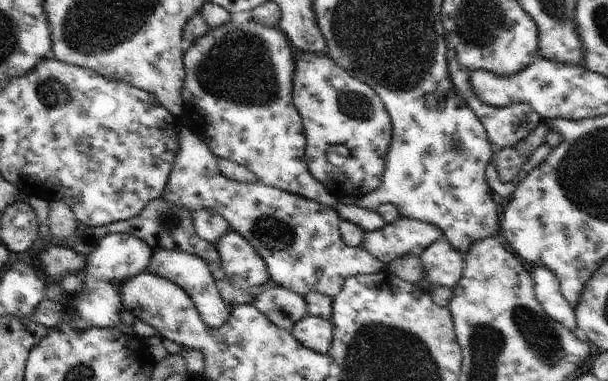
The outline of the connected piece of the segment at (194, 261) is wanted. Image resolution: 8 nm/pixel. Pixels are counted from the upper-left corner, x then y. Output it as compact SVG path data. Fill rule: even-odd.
M157 248L153 252L151 264L145 268L145 272L151 272L155 276L163 276L163 278L175 282L191 298L191 301L195 304L194 308L198 311L203 324L207 328L217 330L229 319L231 312L229 306L221 298L221 292L219 292L215 278L213 278L213 270L209 268L209 264L203 258L187 252Z

